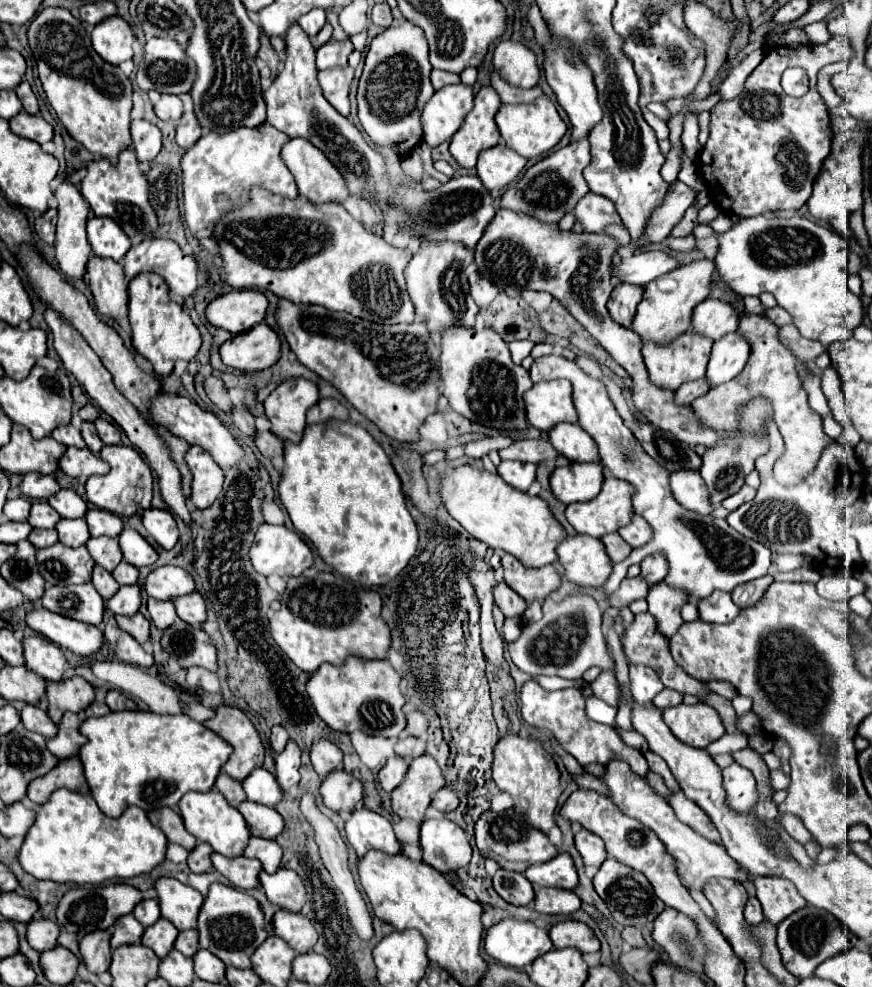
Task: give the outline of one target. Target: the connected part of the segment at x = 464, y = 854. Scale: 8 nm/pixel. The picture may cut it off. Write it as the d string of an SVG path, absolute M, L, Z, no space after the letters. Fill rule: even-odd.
M429 818L421 826L423 860L441 874L453 874L471 860L467 832L447 818Z

